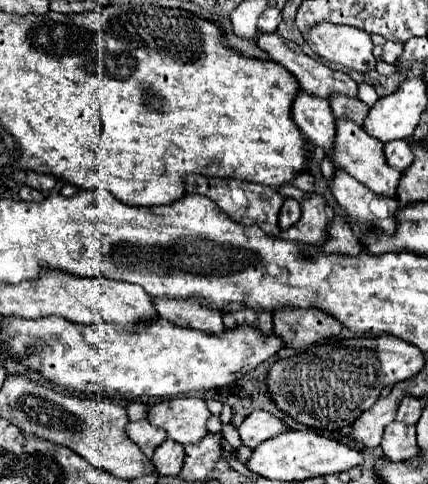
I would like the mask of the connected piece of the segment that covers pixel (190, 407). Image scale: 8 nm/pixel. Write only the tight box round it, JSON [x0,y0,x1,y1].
[148,396,212,444]

